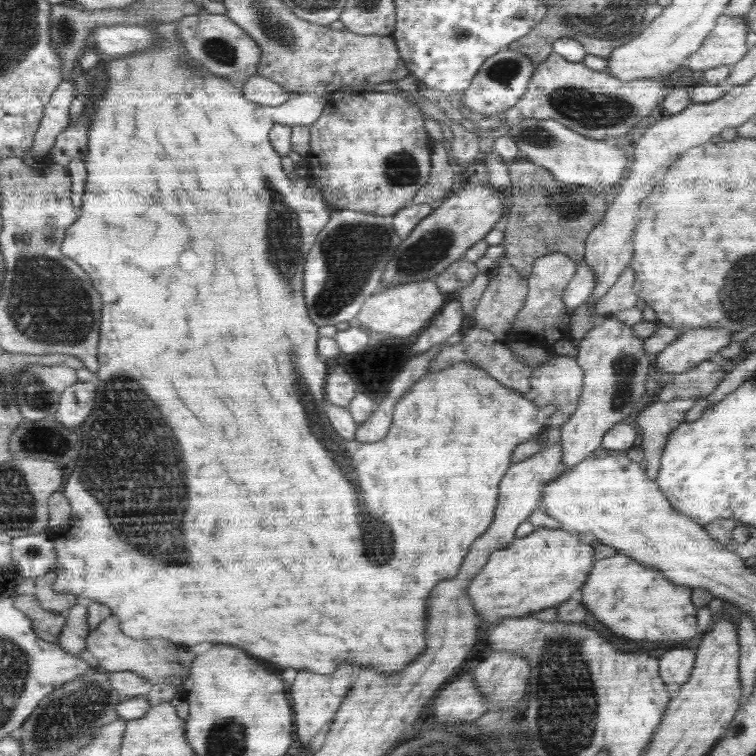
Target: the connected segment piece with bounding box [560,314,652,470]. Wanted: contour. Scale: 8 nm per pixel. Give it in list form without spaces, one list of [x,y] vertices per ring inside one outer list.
[[[608,314],[580,339],[578,364],[584,369],[582,392],[577,410],[560,427],[560,445],[564,447],[566,470],[592,456],[600,446],[600,440],[636,408],[640,394],[644,394],[646,378],[652,362],[646,353],[645,339],[638,337],[633,326],[626,325],[615,314]]]

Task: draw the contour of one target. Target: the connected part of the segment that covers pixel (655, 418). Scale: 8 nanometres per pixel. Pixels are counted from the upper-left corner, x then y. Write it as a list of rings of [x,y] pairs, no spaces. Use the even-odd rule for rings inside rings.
[[[674,398],[670,402],[652,402],[645,405],[635,418],[634,427],[638,436],[642,436],[641,448],[647,460],[646,474],[655,479],[660,469],[660,457],[671,432],[686,421],[686,412],[695,404],[696,398]]]

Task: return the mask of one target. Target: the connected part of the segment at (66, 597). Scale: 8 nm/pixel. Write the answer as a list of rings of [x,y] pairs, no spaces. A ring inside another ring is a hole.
[[[50,571],[35,579],[34,595],[41,606],[49,611],[56,611],[66,614],[71,606],[74,606],[78,596],[70,593],[58,593],[52,589],[52,584],[56,582],[56,571]]]

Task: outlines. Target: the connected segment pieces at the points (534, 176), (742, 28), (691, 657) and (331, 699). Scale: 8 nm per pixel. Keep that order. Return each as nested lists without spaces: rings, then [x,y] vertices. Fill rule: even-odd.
[[[519,156],[508,164],[508,173],[511,181],[512,202],[505,225],[504,237],[505,256],[504,261],[514,267],[524,278],[528,278],[536,264],[537,258],[548,254],[562,253],[569,255],[576,262],[582,262],[585,256],[585,244],[590,232],[594,230],[608,212],[606,195],[593,194],[591,190],[578,184],[568,184],[554,179],[553,173],[545,167],[537,166]]]
[[[722,15],[706,35],[696,52],[685,60],[685,66],[694,71],[705,71],[720,65],[736,65],[749,52],[746,36],[750,32],[745,18]]]
[[[670,648],[660,658],[661,676],[666,684],[682,686],[690,677],[695,664],[695,651],[689,648]]]
[[[342,664],[338,666],[338,670],[330,676],[314,676],[312,672],[298,672],[296,682],[291,688],[290,694],[293,695],[294,708],[298,723],[298,738],[304,746],[312,744],[310,740],[328,724],[332,722],[334,714],[337,714],[340,702],[344,700],[346,692],[350,690],[350,682],[352,682],[352,666]]]

